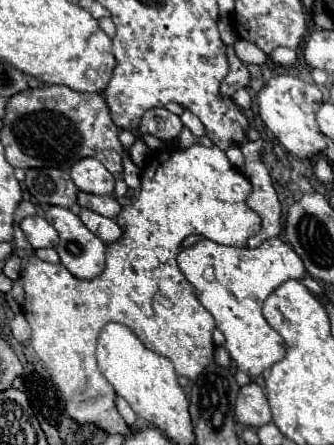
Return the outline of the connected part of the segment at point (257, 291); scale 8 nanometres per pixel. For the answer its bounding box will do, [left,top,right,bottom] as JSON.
[178,237,304,377]

